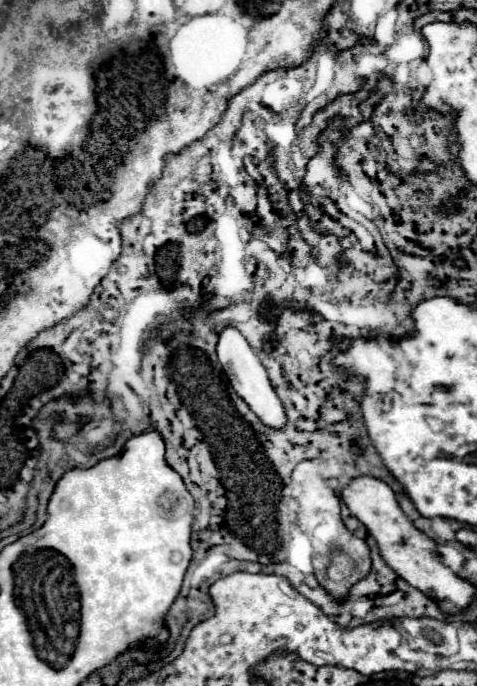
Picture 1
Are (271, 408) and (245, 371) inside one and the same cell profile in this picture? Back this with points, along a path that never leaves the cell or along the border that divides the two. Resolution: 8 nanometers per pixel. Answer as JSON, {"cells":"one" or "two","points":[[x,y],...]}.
{"cells":"one","points":[[262,390]]}

